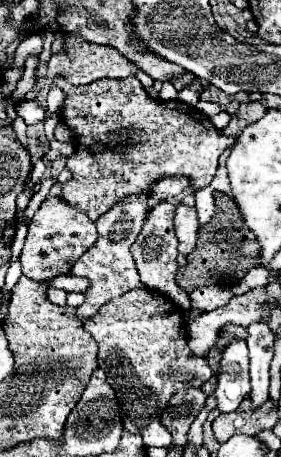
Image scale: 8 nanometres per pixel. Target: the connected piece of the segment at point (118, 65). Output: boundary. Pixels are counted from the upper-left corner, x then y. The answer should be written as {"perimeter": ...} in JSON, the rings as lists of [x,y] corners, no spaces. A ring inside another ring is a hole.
{"perimeter":[[[69,34],[69,36],[65,36],[65,52],[51,56],[51,60],[47,62],[47,74],[43,80],[43,90],[49,88],[57,76],[63,76],[71,84],[89,84],[89,82],[95,82],[101,78],[135,76],[137,72],[139,72],[139,68],[131,60],[127,60],[123,54],[119,54],[115,48],[91,44],[91,42],[85,42],[83,38],[79,38],[75,34]]]}

